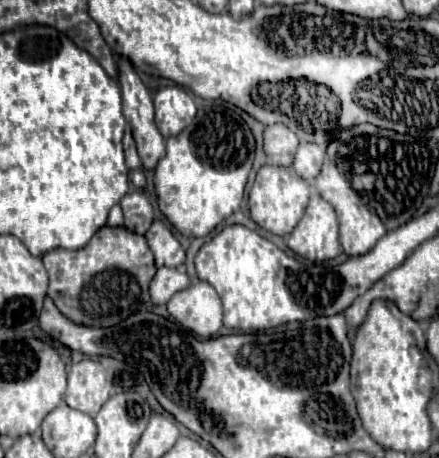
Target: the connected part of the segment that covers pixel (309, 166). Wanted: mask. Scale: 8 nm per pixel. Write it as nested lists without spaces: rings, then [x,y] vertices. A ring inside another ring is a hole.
[[[300,144],[298,152],[296,152],[296,158],[294,158],[294,164],[292,164],[292,170],[300,178],[312,182],[322,170],[324,156],[326,156],[326,152],[324,152],[322,146],[318,146],[318,144]]]

